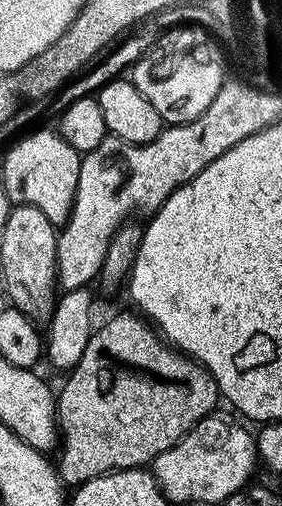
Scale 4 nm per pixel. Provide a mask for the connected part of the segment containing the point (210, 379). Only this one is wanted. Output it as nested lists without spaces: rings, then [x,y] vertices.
[[[116,315],[109,323],[101,327],[99,324],[88,338],[82,357],[71,368],[72,376],[58,391],[58,470],[65,484],[79,485],[109,471],[140,469],[151,464],[158,453],[166,453],[198,421],[213,414],[216,402],[221,402],[220,386],[208,368],[173,347],[161,338],[155,326],[136,315]]]

